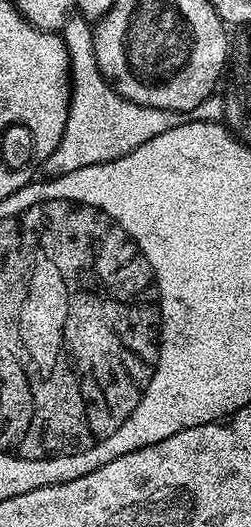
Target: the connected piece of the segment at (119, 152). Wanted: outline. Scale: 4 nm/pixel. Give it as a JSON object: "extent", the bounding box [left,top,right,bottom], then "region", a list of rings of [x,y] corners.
{"extent":[41,16,225,178],"region":[[[73,16],[63,25],[61,37],[67,49],[69,68],[71,69],[71,103],[69,104],[69,116],[65,120],[65,132],[57,144],[57,148],[43,161],[41,167],[42,173],[47,178],[60,178],[69,172],[77,172],[77,168],[89,168],[93,164],[124,158],[129,152],[141,148],[141,144],[145,144],[145,140],[153,140],[153,136],[161,136],[161,132],[169,132],[169,128],[177,128],[187,121],[223,122],[225,100],[222,93],[219,92],[210,94],[205,100],[201,100],[201,104],[197,104],[197,108],[189,111],[149,108],[118,94],[105,80],[101,68],[97,68],[95,32],[88,19],[82,16]]]}

